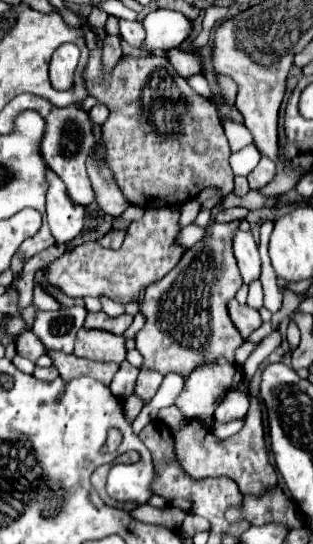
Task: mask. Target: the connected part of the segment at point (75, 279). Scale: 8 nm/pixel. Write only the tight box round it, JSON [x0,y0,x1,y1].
[42,207,182,303]

